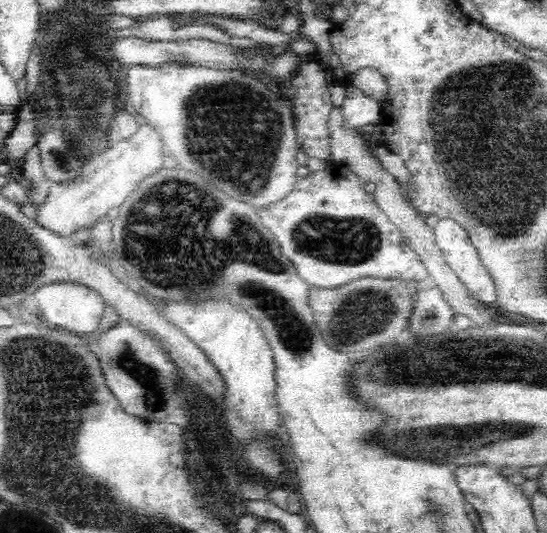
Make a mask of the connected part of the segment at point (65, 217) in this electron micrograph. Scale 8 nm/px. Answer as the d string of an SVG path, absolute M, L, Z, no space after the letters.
M139 113L135 114L135 119L140 123L140 128L131 138L112 144L105 154L85 164L73 178L51 183L46 201L37 216L37 221L45 229L65 237L70 237L78 227L91 229L97 218L105 216L113 208L119 208L145 178L163 170L167 154L163 154L163 142L157 129Z

